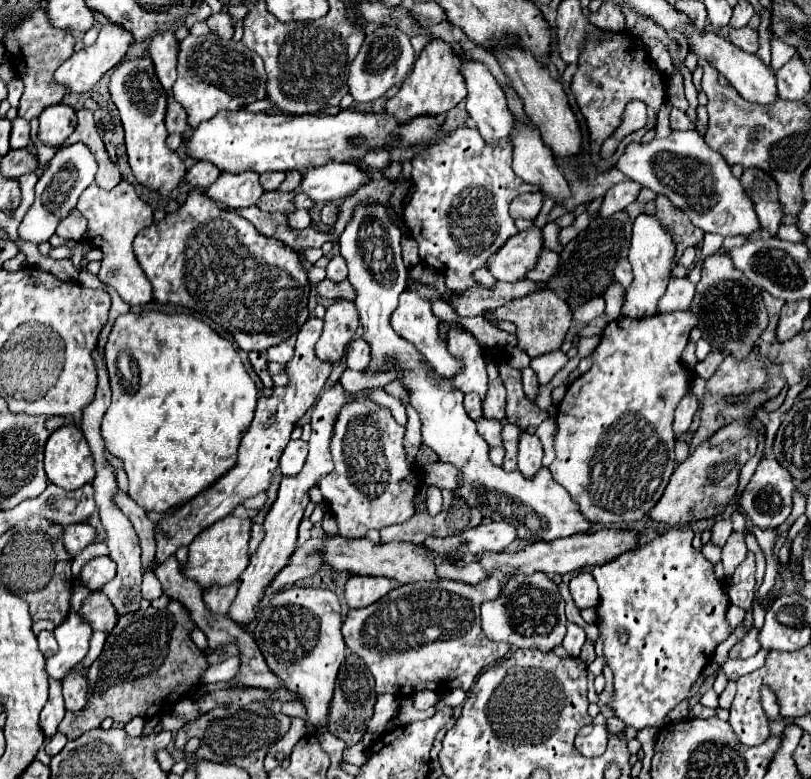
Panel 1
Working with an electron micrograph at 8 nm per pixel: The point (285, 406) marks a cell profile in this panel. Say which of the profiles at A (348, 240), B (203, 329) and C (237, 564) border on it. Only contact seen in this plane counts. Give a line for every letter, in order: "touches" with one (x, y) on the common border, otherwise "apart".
A: apart
B: touches (235, 462)
C: touches (207, 527)

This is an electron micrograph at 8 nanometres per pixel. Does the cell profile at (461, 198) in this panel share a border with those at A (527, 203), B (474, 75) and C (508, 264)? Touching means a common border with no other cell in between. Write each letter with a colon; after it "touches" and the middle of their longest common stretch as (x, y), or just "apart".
A: touches (513, 198)
B: touches (484, 139)
C: touches (499, 248)

